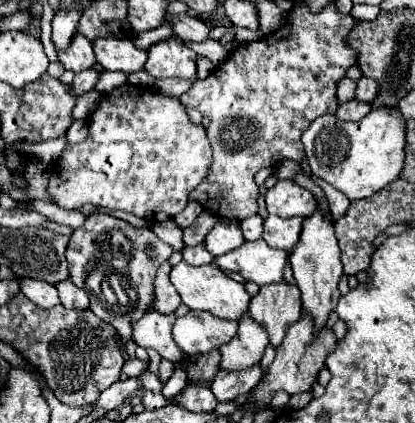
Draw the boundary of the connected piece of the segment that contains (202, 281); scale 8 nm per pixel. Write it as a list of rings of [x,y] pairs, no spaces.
[[[180,261],[176,267],[172,267],[170,281],[176,287],[178,295],[182,297],[182,303],[186,307],[196,309],[196,311],[208,311],[214,317],[228,319],[228,321],[240,321],[244,317],[244,313],[248,311],[248,305],[250,305],[250,299],[252,299],[244,291],[242,283],[238,283],[238,281],[230,279],[228,275],[224,275],[214,263],[194,267],[186,261]]]

